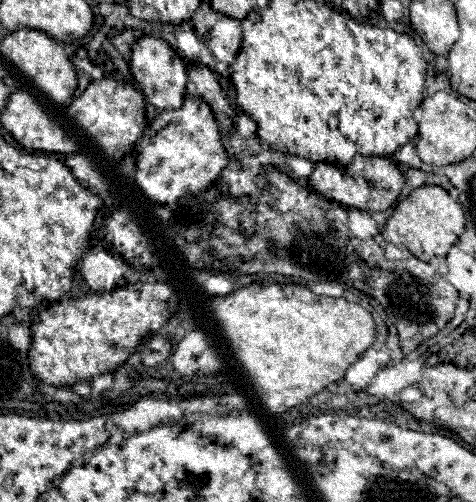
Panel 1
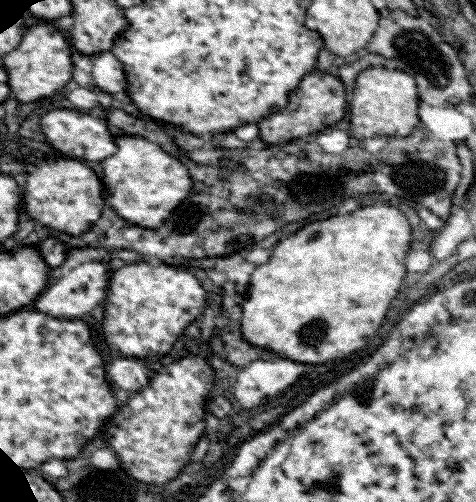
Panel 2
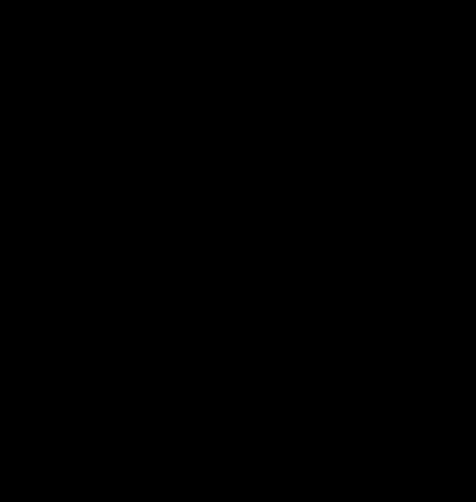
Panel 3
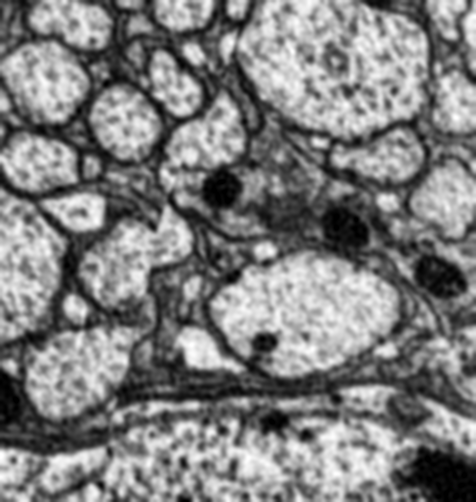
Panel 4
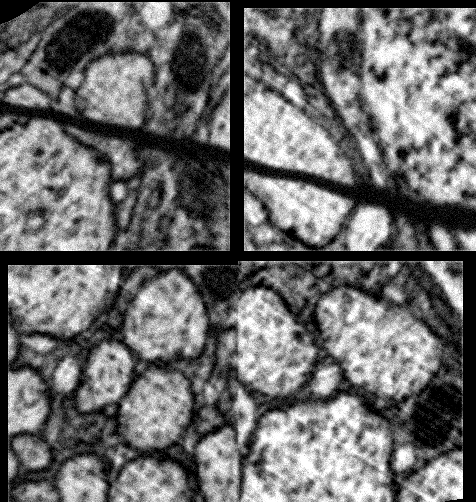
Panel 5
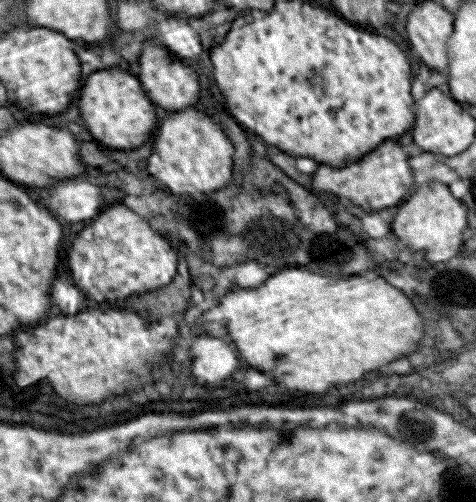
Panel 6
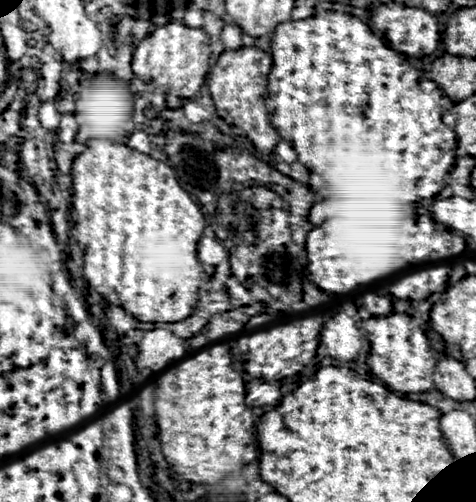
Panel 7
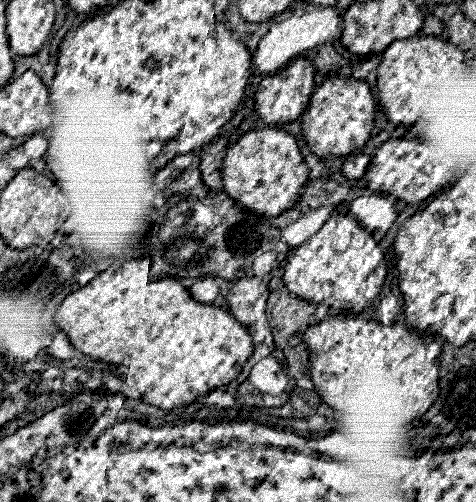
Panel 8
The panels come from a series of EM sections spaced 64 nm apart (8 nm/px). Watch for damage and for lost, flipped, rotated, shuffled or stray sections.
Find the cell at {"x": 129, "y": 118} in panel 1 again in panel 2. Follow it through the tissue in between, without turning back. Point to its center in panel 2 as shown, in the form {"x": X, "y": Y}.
{"x": 65, "y": 195}

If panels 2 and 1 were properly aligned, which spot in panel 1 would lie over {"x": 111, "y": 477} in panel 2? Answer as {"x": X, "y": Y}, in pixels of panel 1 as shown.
{"x": 16, "y": 356}

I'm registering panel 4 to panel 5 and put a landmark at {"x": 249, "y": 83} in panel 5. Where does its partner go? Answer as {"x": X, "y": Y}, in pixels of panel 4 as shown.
{"x": 414, "y": 315}

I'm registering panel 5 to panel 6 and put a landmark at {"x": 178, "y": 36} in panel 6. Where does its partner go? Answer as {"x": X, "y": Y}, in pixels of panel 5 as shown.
{"x": 64, "y": 381}

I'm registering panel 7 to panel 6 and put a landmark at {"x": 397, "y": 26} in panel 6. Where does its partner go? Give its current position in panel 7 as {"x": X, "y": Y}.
{"x": 369, "y": 6}

